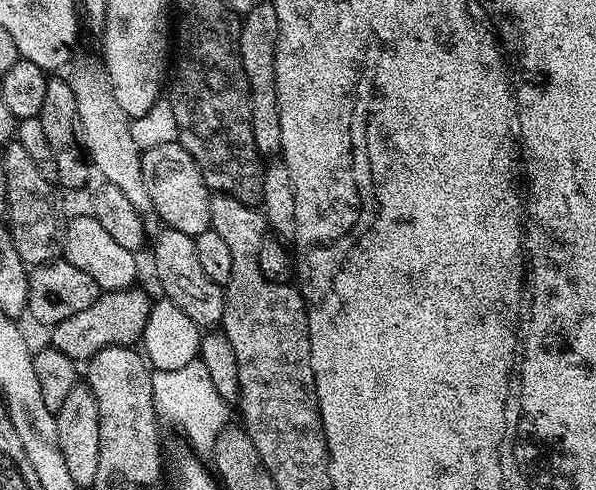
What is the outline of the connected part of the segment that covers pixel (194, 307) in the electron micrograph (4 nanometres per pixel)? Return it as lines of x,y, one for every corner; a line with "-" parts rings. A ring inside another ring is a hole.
160,229
160,234
155,238
153,253
156,258
157,279
164,289
163,298
177,304
189,320
193,320
200,328
215,328
223,320
223,295
224,291
209,276
205,276
201,263
197,260
195,239
185,236
185,232

